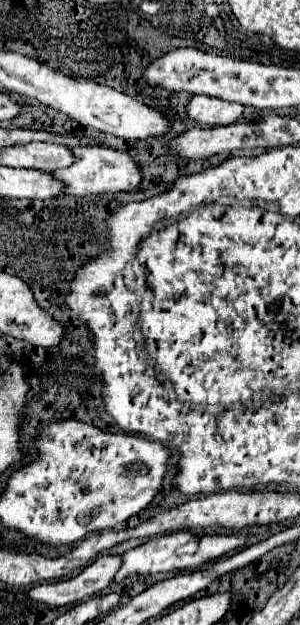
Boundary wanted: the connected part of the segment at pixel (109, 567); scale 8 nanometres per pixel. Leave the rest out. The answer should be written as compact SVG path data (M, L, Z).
M98 556L90 566L76 576L58 582L44 582L28 592L30 600L44 602L48 608L60 608L74 602L84 602L106 590L120 570L120 556Z

